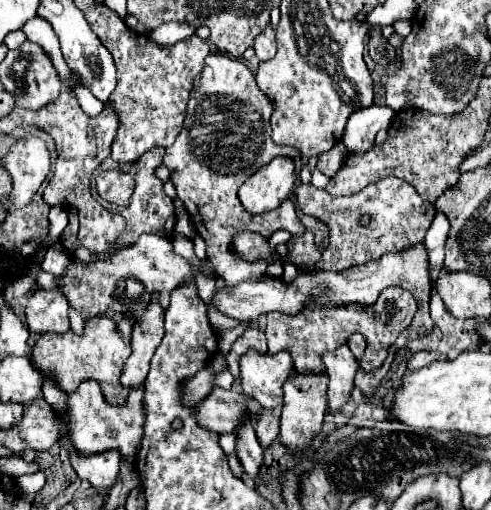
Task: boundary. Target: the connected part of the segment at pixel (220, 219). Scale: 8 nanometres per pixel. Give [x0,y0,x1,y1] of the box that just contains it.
[164,53,304,285]

